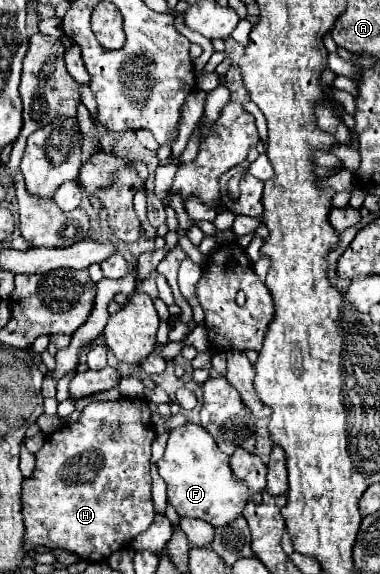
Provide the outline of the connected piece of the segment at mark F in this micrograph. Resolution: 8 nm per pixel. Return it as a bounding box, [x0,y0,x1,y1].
[157,423,247,527]

